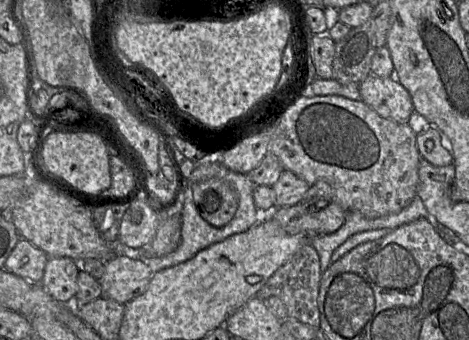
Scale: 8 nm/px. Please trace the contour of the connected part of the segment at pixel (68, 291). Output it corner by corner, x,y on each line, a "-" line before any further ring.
49,257
39,284
56,301
73,305
78,292
80,263
69,257

